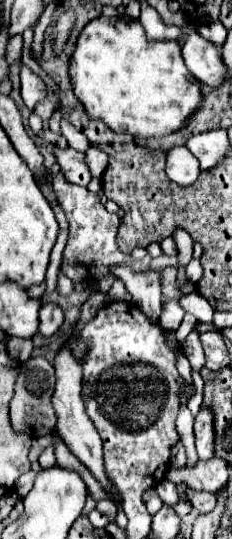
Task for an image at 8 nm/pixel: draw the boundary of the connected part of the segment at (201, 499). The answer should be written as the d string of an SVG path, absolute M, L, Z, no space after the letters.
M187 489L187 499L199 513L209 513L215 507L215 495L213 493L199 493L193 489Z

